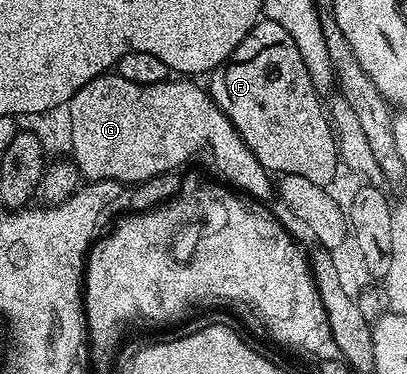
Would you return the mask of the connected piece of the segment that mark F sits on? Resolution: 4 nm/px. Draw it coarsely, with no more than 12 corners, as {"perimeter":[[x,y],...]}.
{"perimeter":[[258,20],[209,95],[268,172],[332,185],[331,116]]}

